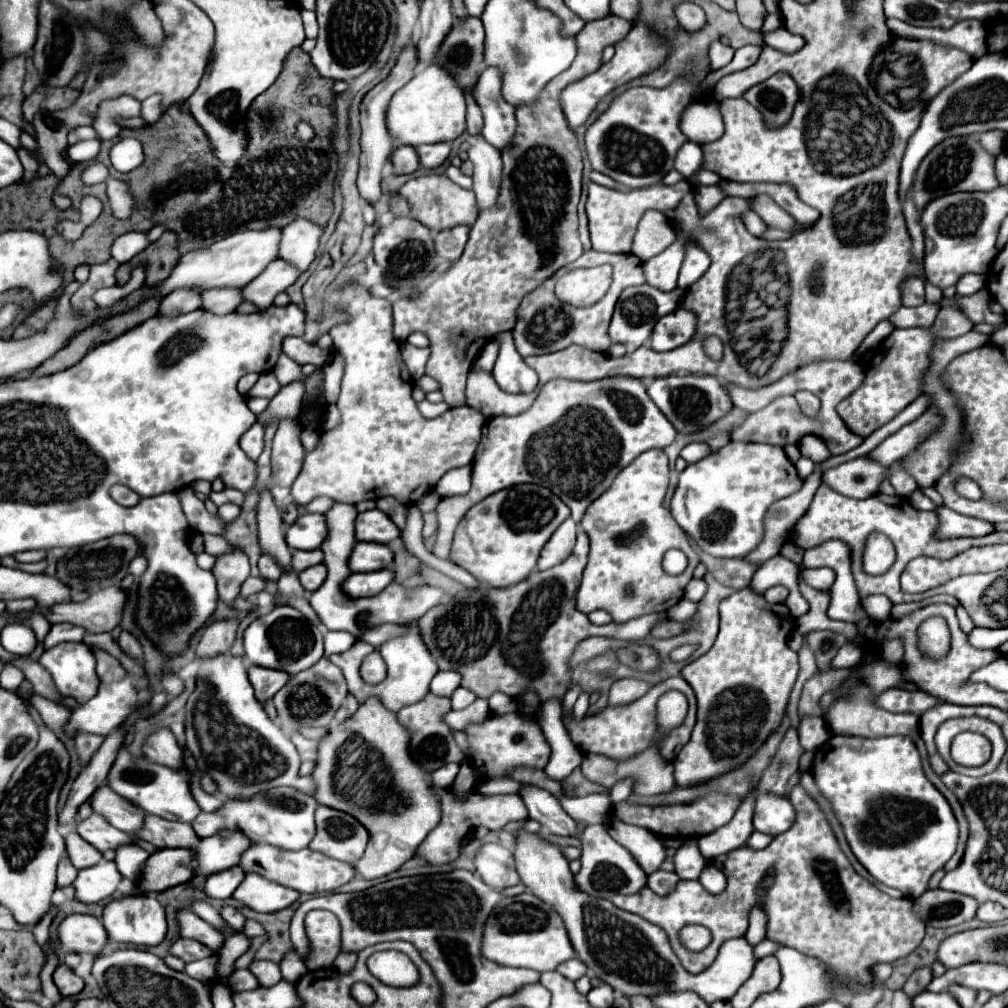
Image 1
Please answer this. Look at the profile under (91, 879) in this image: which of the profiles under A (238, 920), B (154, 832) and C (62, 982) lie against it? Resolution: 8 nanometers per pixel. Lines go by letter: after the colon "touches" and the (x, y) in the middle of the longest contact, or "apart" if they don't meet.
A: apart
B: apart
C: apart

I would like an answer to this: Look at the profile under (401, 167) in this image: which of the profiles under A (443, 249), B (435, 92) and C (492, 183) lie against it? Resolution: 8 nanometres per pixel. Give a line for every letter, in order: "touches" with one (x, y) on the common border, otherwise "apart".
A: apart
B: touches (407, 145)
C: apart

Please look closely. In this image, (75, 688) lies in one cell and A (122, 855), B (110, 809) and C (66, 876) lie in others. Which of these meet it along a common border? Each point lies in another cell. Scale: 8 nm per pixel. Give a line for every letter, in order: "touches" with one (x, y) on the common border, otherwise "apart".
A: apart
B: apart
C: apart

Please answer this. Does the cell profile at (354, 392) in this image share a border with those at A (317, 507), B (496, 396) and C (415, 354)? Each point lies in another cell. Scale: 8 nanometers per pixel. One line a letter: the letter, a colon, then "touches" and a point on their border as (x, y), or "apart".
A: touches (317, 497)
B: touches (477, 410)
C: touches (405, 363)

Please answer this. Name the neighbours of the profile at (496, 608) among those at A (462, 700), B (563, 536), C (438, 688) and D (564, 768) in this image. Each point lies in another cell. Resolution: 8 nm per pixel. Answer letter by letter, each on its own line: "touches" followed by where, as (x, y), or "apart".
A: touches (470, 690)
B: touches (566, 558)
C: touches (454, 671)
D: touches (550, 698)

